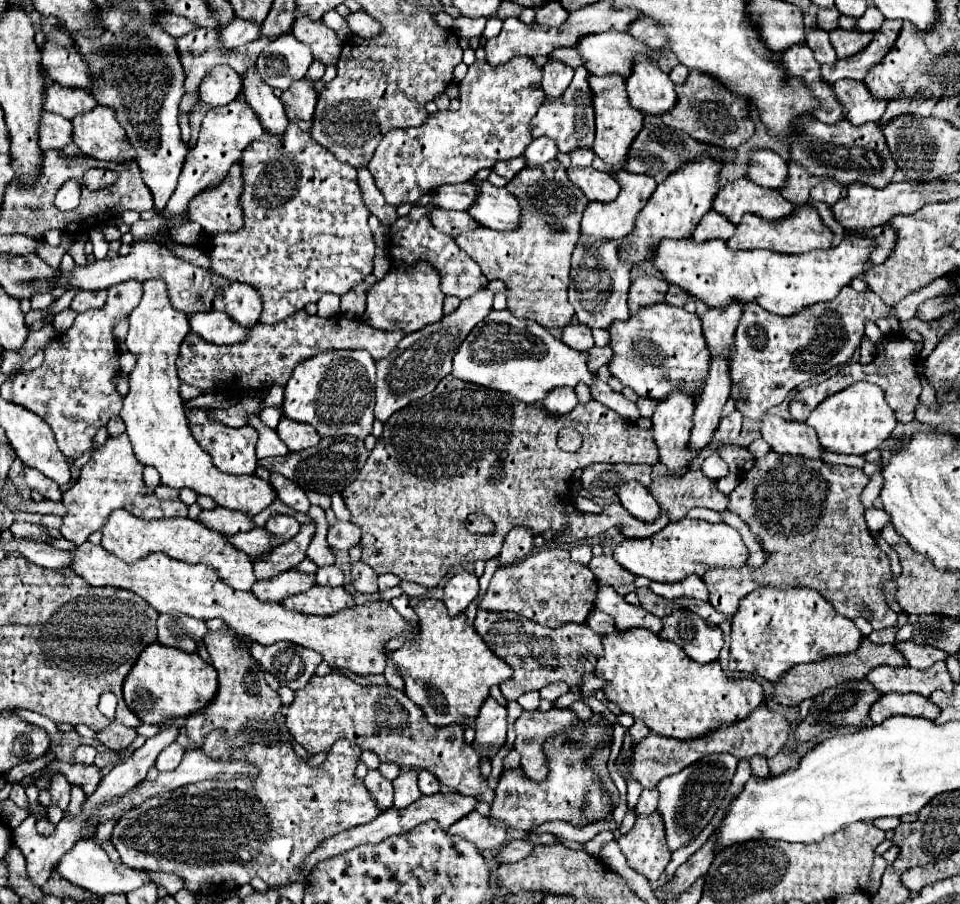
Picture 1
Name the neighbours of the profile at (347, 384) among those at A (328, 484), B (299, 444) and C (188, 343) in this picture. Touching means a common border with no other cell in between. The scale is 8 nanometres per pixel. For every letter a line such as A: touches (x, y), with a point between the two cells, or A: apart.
A: touches (344, 437)
B: touches (305, 423)
C: touches (325, 352)

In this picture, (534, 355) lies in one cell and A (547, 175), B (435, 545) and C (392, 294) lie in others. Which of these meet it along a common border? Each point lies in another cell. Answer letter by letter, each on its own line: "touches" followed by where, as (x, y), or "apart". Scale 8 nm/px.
A: touches (527, 319)
B: touches (494, 390)
C: apart

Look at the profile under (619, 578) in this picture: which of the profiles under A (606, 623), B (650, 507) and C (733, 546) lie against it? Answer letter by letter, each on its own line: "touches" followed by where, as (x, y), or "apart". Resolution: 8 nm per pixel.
A: apart
B: apart
C: touches (622, 566)

